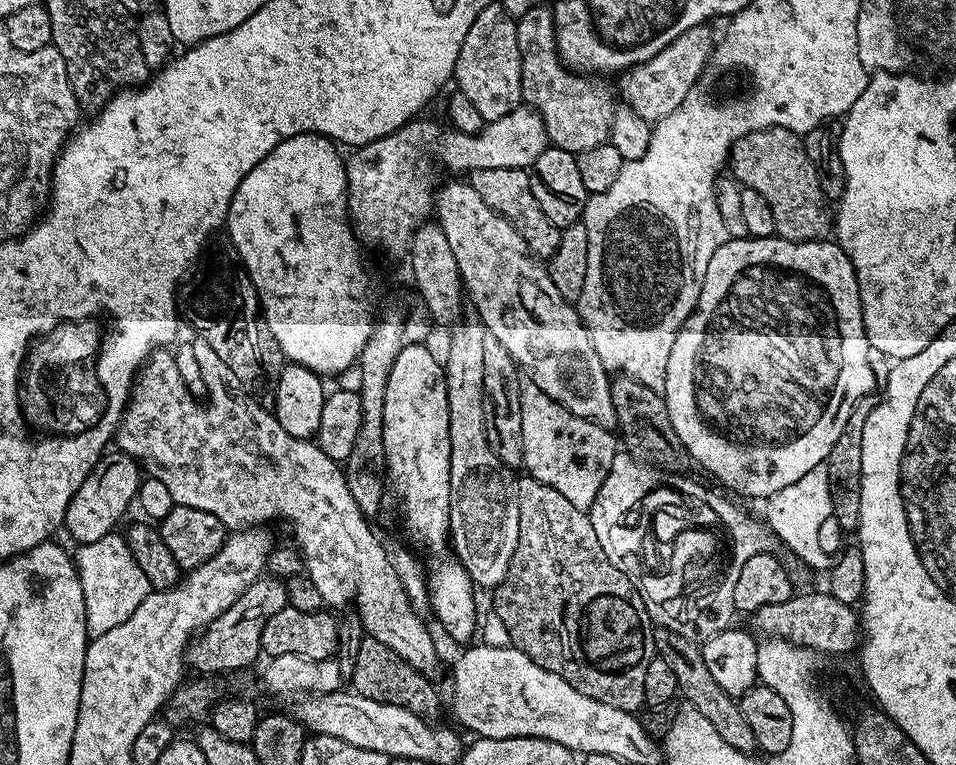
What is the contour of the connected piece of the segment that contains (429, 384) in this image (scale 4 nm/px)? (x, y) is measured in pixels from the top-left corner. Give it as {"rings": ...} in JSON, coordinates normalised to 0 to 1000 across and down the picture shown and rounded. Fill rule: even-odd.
{"rings":[[[447,448],[424,450],[412,471],[404,499],[403,536],[400,540],[400,578],[403,580],[404,622],[414,637],[419,654],[423,685],[427,695],[439,711],[452,722],[467,716],[471,682],[471,525],[467,515],[467,494],[461,467],[456,467]]]}

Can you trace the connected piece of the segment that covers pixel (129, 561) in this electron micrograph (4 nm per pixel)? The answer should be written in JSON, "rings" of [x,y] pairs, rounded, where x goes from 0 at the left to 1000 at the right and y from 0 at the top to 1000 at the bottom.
{"rings":[[[118,698],[103,703],[103,708],[83,712],[78,718],[77,731],[82,756],[86,761],[86,782],[90,782],[90,818],[93,833],[99,834],[111,829],[111,824],[119,824],[153,782],[157,773],[153,750],[140,735],[140,724],[136,724],[134,707],[129,699]]]}

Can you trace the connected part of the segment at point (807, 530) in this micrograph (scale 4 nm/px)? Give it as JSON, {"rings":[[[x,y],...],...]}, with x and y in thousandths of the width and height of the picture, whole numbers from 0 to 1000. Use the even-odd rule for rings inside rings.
{"rings":[[[865,605],[851,609],[829,634],[822,635],[821,639],[802,650],[800,659],[799,672],[804,688],[833,728],[851,745],[865,748],[870,742],[872,729],[858,715],[856,707],[857,689],[864,682],[864,677],[870,675],[871,667]]]}

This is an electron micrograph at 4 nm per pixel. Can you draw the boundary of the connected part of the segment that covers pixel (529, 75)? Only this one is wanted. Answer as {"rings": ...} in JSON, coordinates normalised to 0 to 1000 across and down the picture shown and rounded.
{"rings":[[[570,8],[550,13],[550,18],[540,26],[542,71],[546,81],[544,129],[565,152],[576,192],[604,200],[637,187],[642,161],[642,135],[635,112],[623,106],[627,103],[616,102],[595,89],[586,77],[577,18],[578,12]]]}

